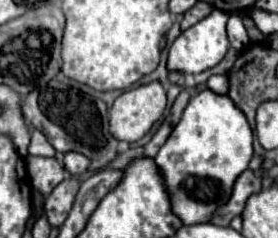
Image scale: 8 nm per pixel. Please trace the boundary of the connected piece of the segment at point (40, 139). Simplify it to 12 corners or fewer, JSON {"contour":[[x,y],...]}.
{"contour":[[39,129],[31,133],[29,155],[53,157],[53,147]]}

